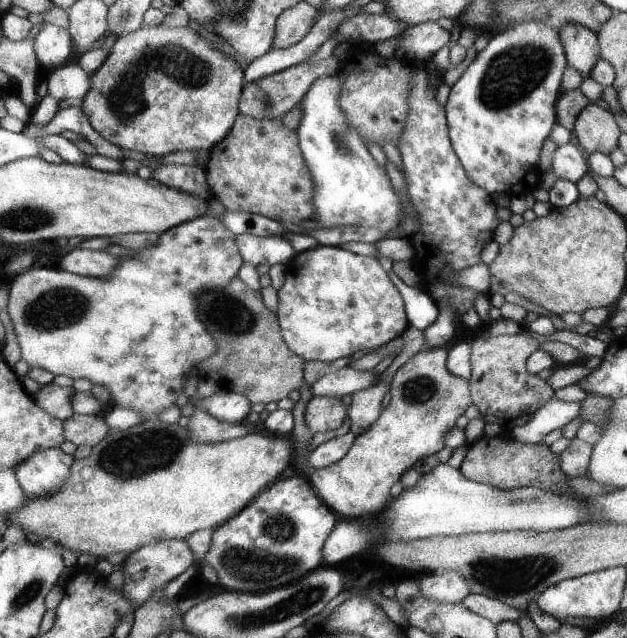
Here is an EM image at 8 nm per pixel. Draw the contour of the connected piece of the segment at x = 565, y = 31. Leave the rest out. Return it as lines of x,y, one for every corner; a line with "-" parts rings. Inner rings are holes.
567,23
563,26
560,26
559,36
565,48
566,57
569,61
569,64
574,66
578,71
581,71
584,78
589,77
591,69
600,59
597,32
583,25

